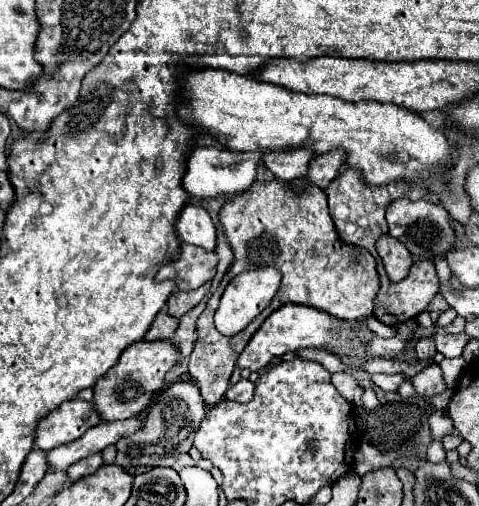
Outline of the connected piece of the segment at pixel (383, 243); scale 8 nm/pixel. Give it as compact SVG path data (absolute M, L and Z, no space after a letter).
M383 235L377 241L377 253L381 255L385 271L387 271L389 279L393 283L399 283L399 281L403 281L407 277L407 273L409 273L409 269L413 265L413 257L405 249L403 243L399 243L391 235Z

